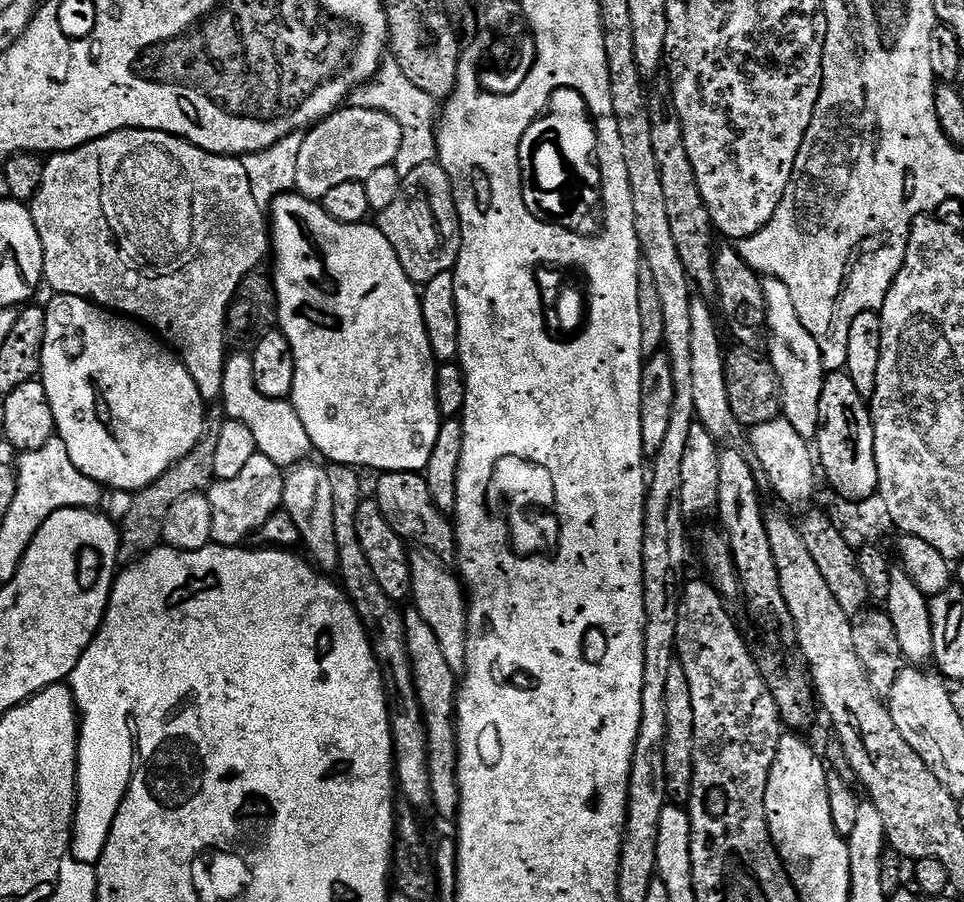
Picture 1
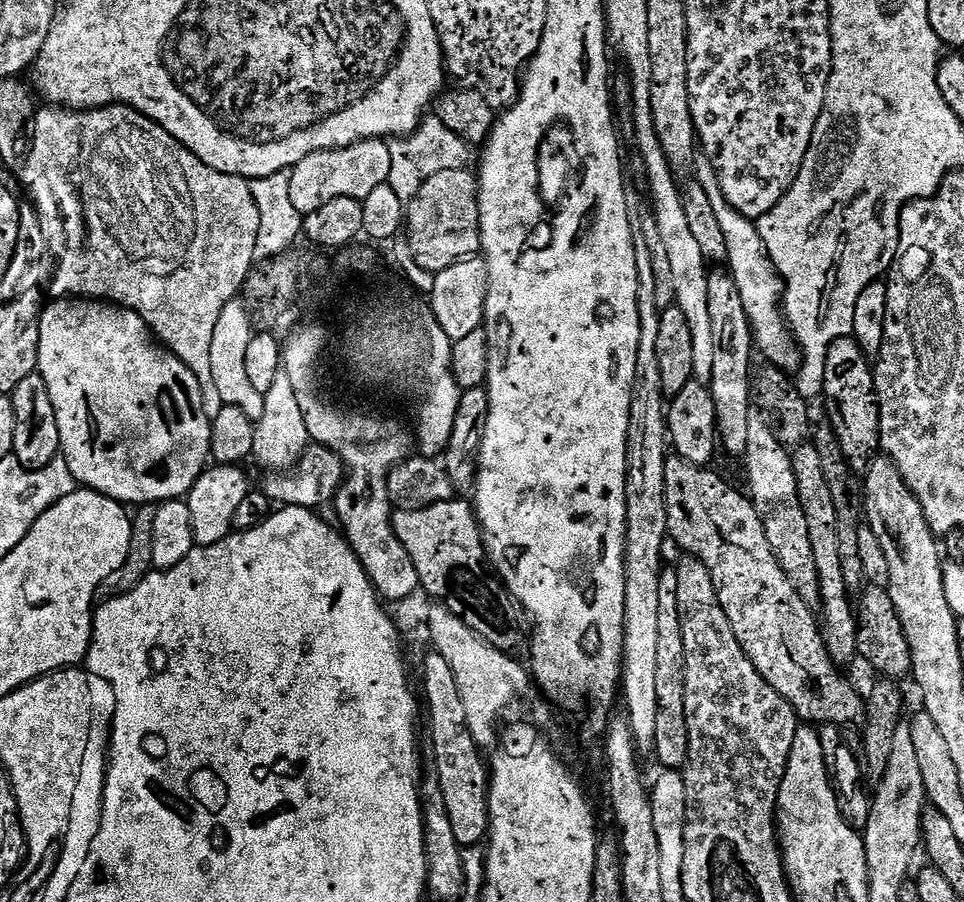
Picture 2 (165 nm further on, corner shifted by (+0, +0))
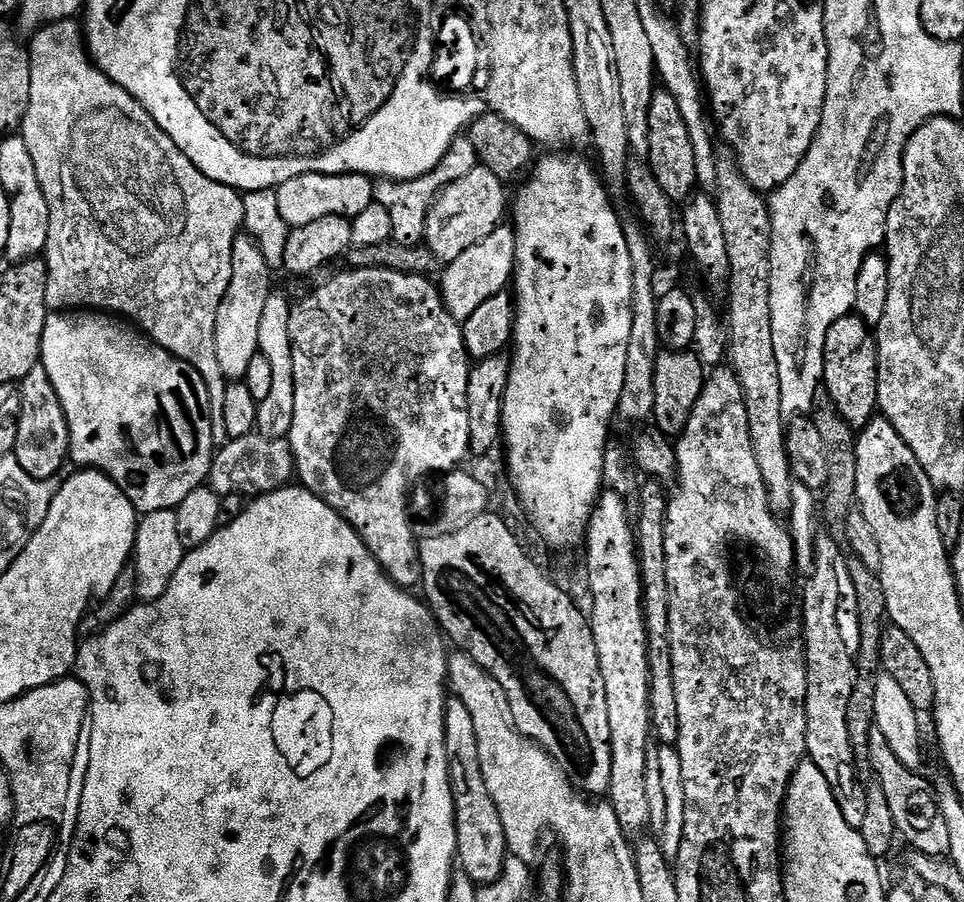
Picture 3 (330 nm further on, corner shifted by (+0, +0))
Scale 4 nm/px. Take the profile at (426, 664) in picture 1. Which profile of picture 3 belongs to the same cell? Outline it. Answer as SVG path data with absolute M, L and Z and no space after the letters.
M455 698L444 701L444 753L448 759L448 781L456 815L456 860L477 886L491 886L502 872L505 856L509 855L508 843L502 830L502 820L498 818L498 808L490 798L490 790L486 790L486 782L482 782L482 766L478 766L478 738L474 738L470 710L466 710L466 706Z

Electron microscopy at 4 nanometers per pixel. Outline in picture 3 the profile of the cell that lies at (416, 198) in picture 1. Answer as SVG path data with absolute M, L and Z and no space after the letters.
M477 166L470 170L458 182L446 186L437 196L432 204L432 209L428 211L428 221L424 227L423 243L430 251L436 255L437 261L447 262L458 258L462 250L470 250L486 238L494 229L501 227L503 218L506 216L506 200L504 204L505 181L499 180L490 170L483 166Z

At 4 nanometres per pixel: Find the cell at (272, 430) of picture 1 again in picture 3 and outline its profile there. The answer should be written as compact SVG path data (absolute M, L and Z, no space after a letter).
M249 234L237 235L232 246L232 273L230 286L218 306L214 350L218 350L218 362L222 366L224 379L229 382L243 381L246 370L250 370L250 358L260 351L258 322L262 318L262 306L273 291L273 269L268 268L255 239Z

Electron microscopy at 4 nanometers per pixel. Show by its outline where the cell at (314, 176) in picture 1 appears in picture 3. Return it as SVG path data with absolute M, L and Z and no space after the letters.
M307 172L290 178L275 189L278 214L288 223L289 229L306 226L306 222L318 222L323 216L347 216L362 214L366 206L374 202L372 195L373 181L357 172L343 172L341 176L327 176L317 172Z

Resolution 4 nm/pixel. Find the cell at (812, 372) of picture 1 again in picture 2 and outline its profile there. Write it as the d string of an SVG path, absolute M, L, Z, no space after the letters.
M702 154L696 157L694 175L695 183L706 190L706 198L710 198L710 206L714 206L714 215L718 218L718 227L726 238L726 267L734 278L734 286L738 286L738 294L742 294L742 306L746 306L755 351L760 351L771 367L783 368L789 374L795 373L802 363L802 353L782 315L784 281L780 279L779 270L768 257L766 242L762 242L759 227L738 214L738 210L734 210L730 202L726 202L722 186L714 174L714 166L710 166L710 162Z

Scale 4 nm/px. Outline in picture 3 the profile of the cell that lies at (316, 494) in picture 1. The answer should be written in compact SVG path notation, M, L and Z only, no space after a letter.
M269 294L262 306L262 318L258 322L259 355L266 358L272 377L264 400L256 409L256 427L259 435L269 436L271 440L287 437L290 422L294 416L294 364L290 346L290 318L293 305L284 296Z

